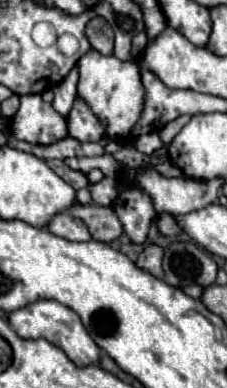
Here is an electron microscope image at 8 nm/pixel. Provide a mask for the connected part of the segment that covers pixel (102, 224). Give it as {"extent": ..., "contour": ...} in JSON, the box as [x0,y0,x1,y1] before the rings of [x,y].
{"extent":[68,204,122,244],"contour":[[[78,204],[78,206],[70,206],[68,212],[70,212],[70,216],[80,218],[88,226],[90,236],[98,242],[110,244],[112,240],[120,238],[120,234],[122,234],[122,224],[112,208]]]}

